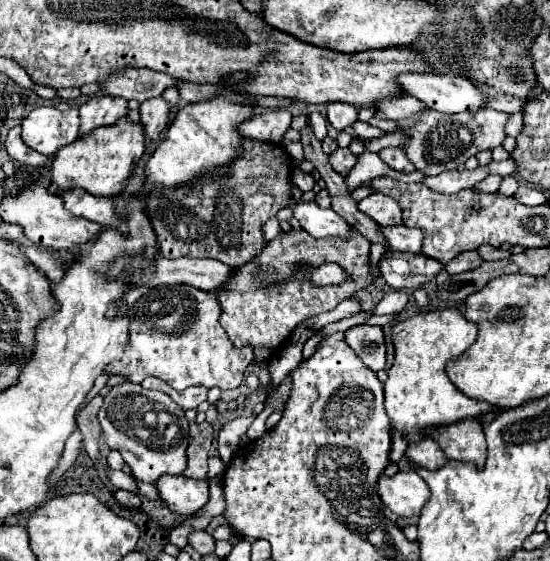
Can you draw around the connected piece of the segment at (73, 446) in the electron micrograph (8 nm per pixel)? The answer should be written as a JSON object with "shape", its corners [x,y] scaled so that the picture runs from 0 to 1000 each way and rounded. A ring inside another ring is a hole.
{"shape":[[[136,763],[136,770],[122,781],[122,788],[118,788],[118,802],[115,802],[115,809],[111,809],[111,820],[107,820],[107,827],[104,827],[104,834],[93,841],[93,848],[89,848],[89,866],[100,866],[104,863],[104,856],[111,852],[111,845],[136,824],[136,816],[144,813],[144,806],[147,806],[147,770],[144,770],[144,763]]]}

